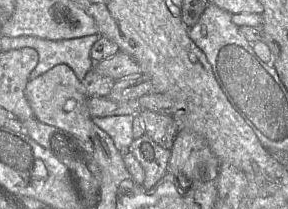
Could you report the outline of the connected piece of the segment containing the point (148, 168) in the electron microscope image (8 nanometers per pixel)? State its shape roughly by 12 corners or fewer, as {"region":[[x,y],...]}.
{"region":[[147,134],[129,151],[144,169],[151,189],[166,174],[171,151]]}

